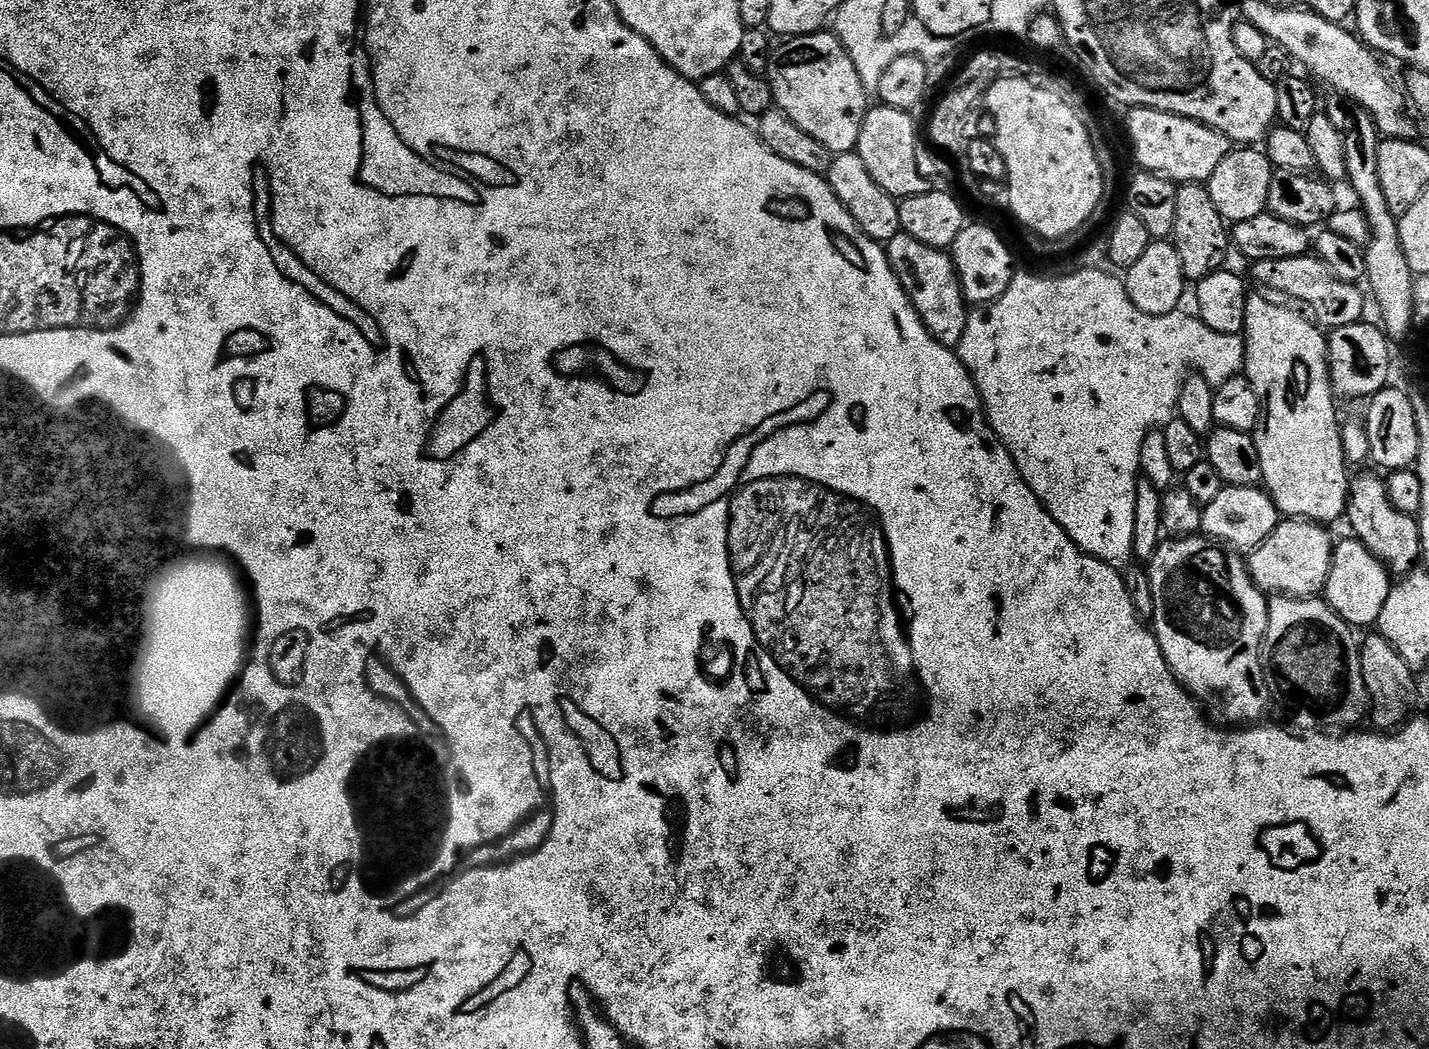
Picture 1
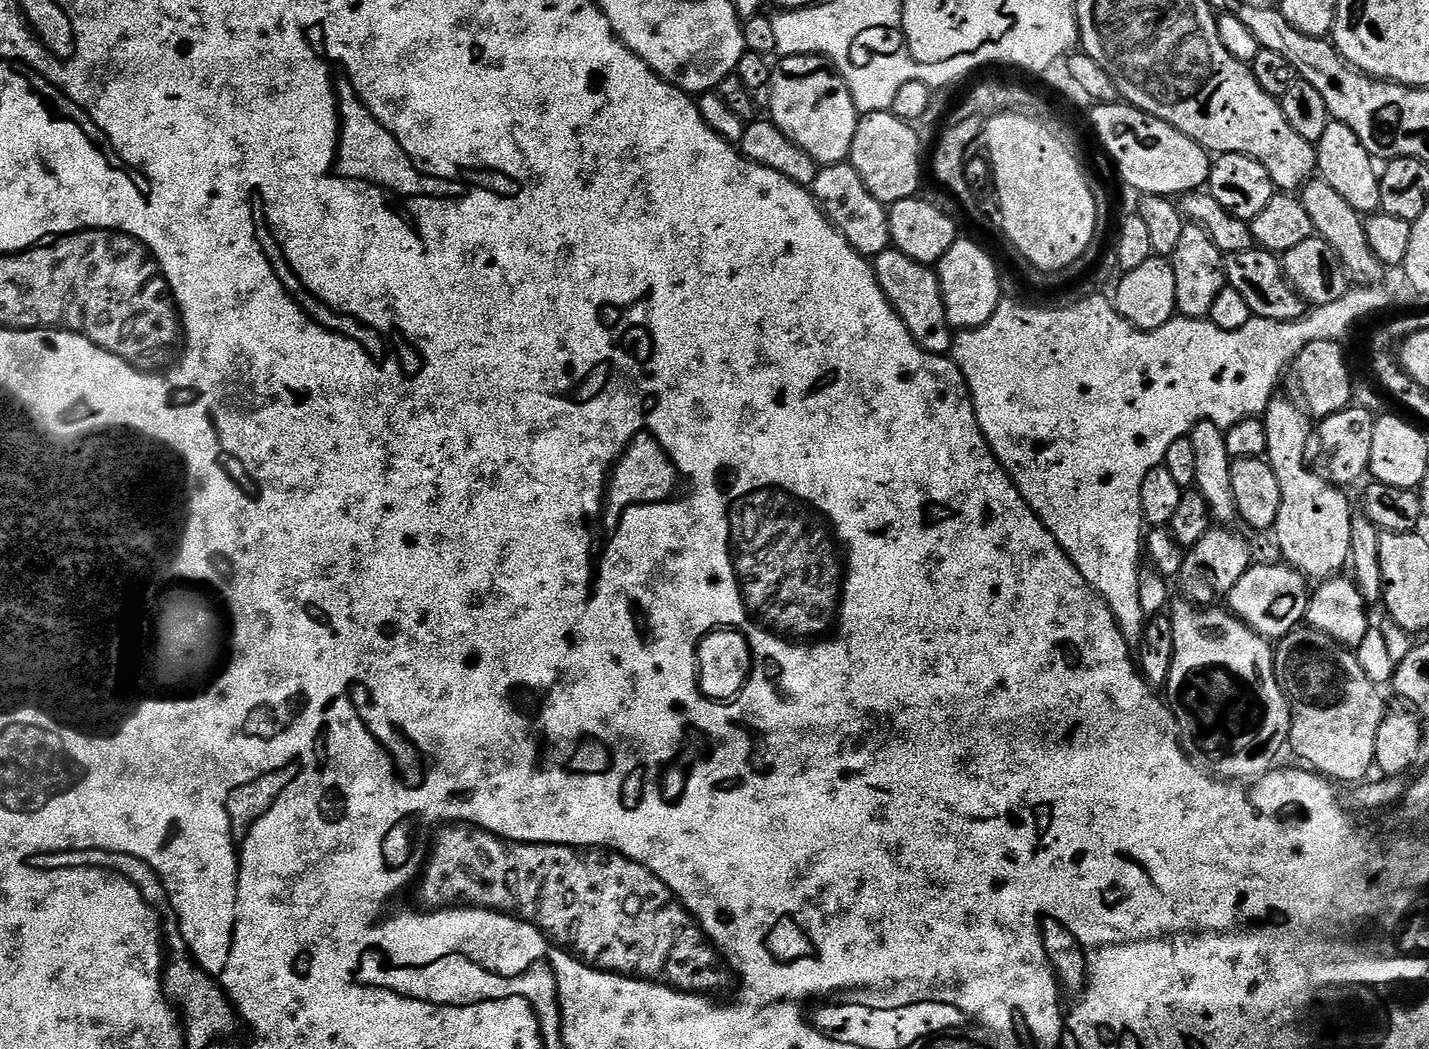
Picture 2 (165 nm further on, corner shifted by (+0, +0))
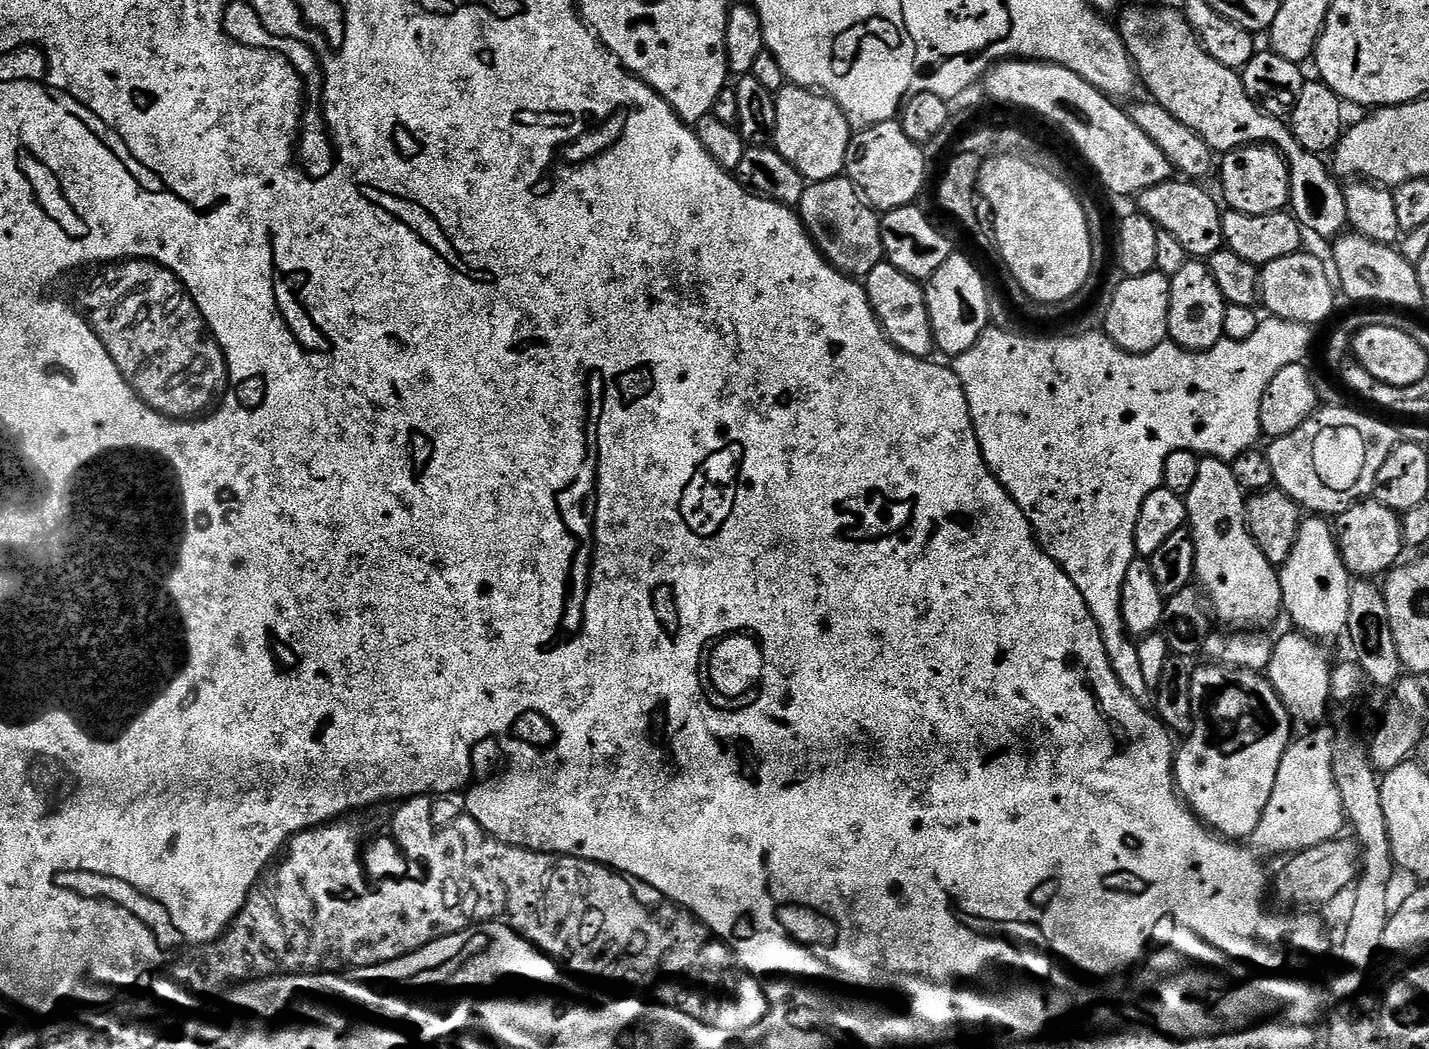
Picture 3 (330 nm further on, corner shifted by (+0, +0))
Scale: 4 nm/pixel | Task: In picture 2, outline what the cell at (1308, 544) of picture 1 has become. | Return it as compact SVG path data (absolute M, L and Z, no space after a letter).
M1258 562L1249 567L1246 574L1235 583L1234 589L1228 592L1226 604L1229 604L1227 607L1233 615L1239 617L1244 624L1250 626L1264 639L1277 640L1292 632L1305 621L1310 595L1310 588L1307 586L1309 587L1307 577L1282 562L1277 562L1277 564L1260 564Z

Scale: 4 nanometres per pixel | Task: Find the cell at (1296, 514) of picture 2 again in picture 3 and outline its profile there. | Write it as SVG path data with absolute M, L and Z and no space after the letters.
M1312 514L1301 519L1294 546L1284 564L1279 565L1280 589L1284 599L1282 608L1295 627L1305 635L1322 642L1335 636L1343 637L1348 630L1350 590L1354 583L1348 567L1342 562L1336 545L1333 525L1325 517Z

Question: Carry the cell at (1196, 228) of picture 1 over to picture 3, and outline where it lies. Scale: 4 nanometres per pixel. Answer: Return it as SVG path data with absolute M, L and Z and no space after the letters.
M1190 258L1178 274L1170 277L1170 318L1168 319L1168 340L1173 344L1182 346L1191 352L1205 352L1225 339L1224 323L1228 304L1224 299L1222 290L1218 290L1218 282L1214 282L1214 274L1208 269L1207 263L1200 258Z

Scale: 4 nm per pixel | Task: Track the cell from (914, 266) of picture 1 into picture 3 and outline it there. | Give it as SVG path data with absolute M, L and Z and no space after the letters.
M881 262L870 270L870 274L863 277L864 292L868 296L870 306L884 327L888 340L900 352L910 354L914 358L923 360L931 357L937 351L936 339L930 326L930 314L926 306L924 284L919 280L910 278L898 270L898 266Z

